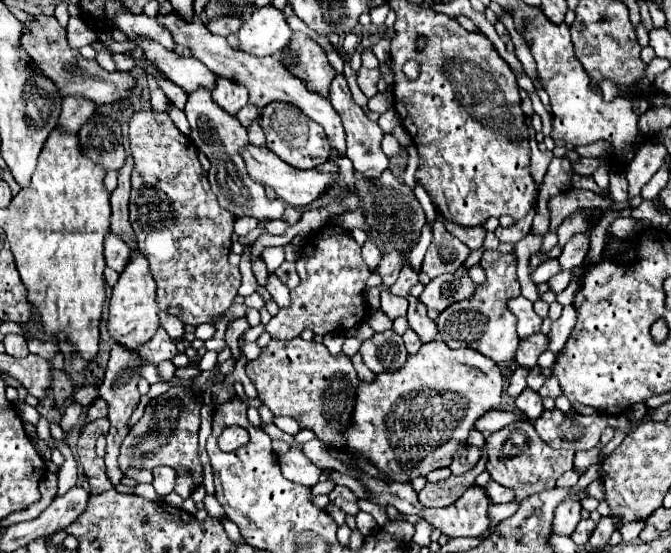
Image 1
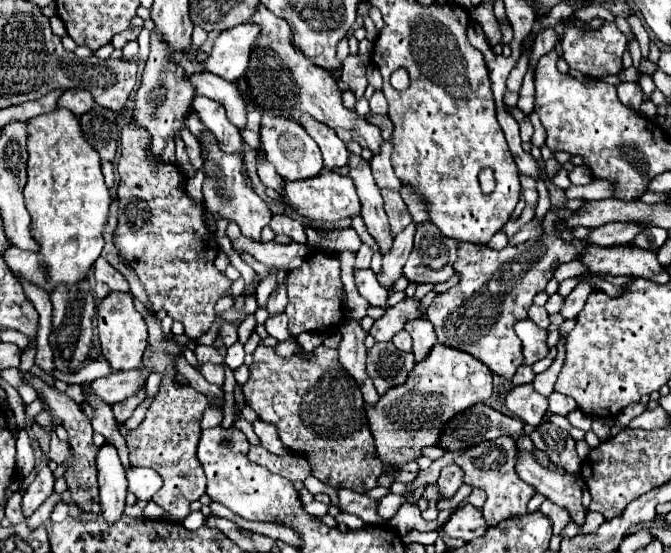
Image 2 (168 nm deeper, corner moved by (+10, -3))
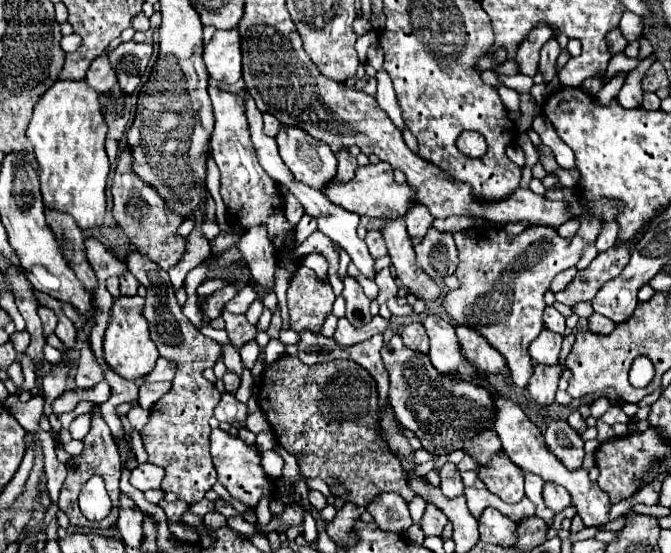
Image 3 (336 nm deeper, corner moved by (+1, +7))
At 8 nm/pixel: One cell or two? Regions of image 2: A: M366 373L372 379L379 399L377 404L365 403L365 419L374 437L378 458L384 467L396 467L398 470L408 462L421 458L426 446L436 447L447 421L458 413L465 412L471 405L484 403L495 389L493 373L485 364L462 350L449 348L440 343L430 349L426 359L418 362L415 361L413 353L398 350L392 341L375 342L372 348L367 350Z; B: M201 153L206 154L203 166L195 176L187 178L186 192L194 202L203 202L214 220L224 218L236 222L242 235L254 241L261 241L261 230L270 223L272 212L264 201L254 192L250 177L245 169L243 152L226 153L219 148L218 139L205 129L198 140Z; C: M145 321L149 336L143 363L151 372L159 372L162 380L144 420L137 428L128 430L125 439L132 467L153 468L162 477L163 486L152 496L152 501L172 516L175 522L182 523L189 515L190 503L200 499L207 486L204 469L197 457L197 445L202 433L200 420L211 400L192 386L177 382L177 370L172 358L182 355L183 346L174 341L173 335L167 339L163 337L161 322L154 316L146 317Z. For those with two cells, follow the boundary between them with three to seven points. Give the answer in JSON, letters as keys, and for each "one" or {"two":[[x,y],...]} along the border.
{"A":{"two":[[415,361],[403,383],[392,386],[379,395]]},"B":{"two":[[201,169],[203,174],[201,184],[203,201]]},"C":"one"}

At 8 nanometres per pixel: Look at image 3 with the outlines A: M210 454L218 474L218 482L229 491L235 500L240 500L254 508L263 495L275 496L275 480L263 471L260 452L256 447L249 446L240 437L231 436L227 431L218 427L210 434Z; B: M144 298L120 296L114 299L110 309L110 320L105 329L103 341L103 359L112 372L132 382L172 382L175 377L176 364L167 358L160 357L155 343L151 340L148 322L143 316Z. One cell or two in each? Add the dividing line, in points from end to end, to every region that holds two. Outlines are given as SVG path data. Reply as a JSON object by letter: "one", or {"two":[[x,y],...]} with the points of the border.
{"A":"one","B":{"two":[[160,357],[151,369],[142,380]]}}

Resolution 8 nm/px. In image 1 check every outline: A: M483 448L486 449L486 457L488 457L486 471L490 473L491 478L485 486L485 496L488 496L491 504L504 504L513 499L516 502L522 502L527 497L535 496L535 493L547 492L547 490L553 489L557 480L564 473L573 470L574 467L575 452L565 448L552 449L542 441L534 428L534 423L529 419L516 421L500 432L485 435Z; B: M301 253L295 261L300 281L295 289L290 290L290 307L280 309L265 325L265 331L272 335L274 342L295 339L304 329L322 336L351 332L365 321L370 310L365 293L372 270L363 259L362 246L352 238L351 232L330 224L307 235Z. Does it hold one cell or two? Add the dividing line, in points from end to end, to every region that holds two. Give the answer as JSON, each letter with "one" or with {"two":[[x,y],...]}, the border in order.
{"A":{"two":[[491,480],[493,479],[497,483],[509,488],[514,498]]},"B":"one"}

